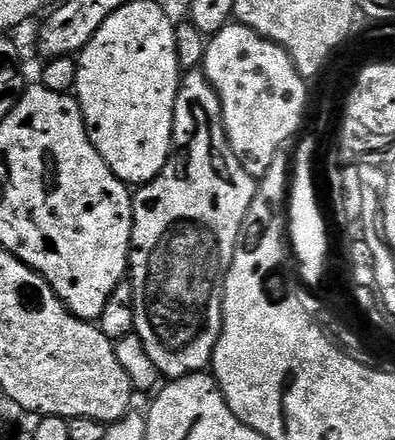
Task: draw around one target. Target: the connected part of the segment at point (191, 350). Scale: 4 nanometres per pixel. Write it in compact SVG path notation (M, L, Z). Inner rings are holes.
M201 71L184 72L182 81L179 83L179 94L176 97L176 109L173 115L171 155L165 163L164 169L151 182L142 186L133 197L133 231L131 232L129 280L133 291L133 299L135 300L134 333L139 336L141 343L145 343L145 352L149 354L149 359L153 359L153 363L157 363L157 371L164 378L187 377L190 373L201 373L211 369L211 360L223 330L223 284L227 278L229 267L233 263L233 255L247 218L249 203L253 203L256 184L256 178L250 177L245 171L245 167L241 167L237 155L229 147L217 91Z

